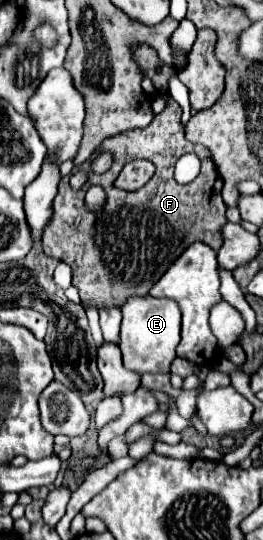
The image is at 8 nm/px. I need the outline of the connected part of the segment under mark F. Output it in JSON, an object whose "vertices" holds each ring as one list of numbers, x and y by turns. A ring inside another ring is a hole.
{"vertices":[[148,46,138,48,134,58,140,68,146,70,146,76,152,78,158,92,164,92,168,106,146,128,126,130,102,144,100,152,112,152,114,158,114,164,108,172,92,174,90,160,82,164,82,170,90,174,90,184,104,186,108,194,106,206,100,212,90,212,84,204,86,188,74,192,66,176,62,178,58,196,54,198,54,214,42,234,44,252,72,266,72,284,78,286,82,304,94,304,98,310,122,306,130,296,146,296,162,272,166,272,166,268,194,242,206,242,210,248,220,250,222,226,228,222,226,204,220,196,222,176,212,162,212,154,206,146,192,144,184,138,184,126,180,120,182,108,168,94,166,82,172,74,176,74,174,66,166,64,158,72,156,52],[188,152,198,154,202,160,202,172,194,182,182,186,174,180,174,164],[136,158,144,158,156,164,156,174,144,188,134,190,134,196,126,196,126,190,116,188,114,180,118,178,122,166]]}

